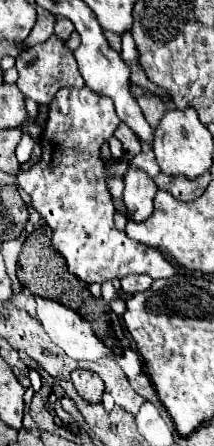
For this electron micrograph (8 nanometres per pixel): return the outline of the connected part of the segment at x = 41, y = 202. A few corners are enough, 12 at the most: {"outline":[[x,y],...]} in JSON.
{"outline":[[62,87],[18,185],[88,285],[174,275],[114,227],[108,179],[160,173],[152,147],[102,159],[110,97]]}

